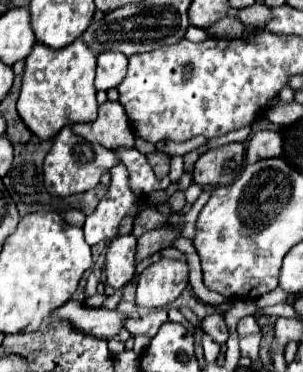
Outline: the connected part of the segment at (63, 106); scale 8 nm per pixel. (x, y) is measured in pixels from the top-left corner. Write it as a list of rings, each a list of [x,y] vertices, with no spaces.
[[[81,38],[61,50],[53,50],[39,42],[33,46],[31,56],[25,60],[23,88],[17,100],[17,112],[35,136],[41,140],[51,140],[63,126],[91,122],[97,118],[97,90],[93,86],[95,64],[97,56]]]

